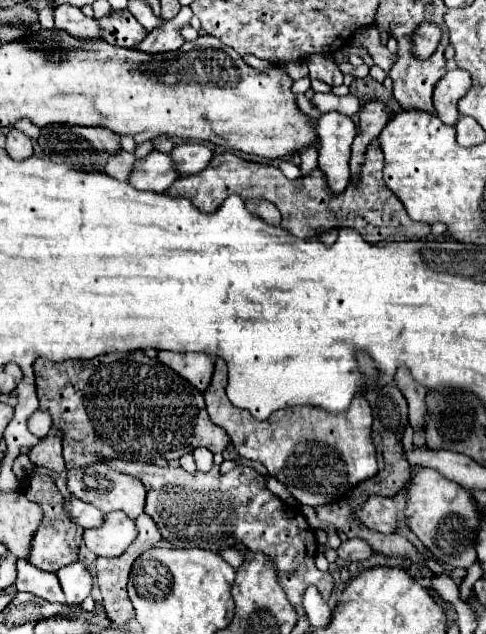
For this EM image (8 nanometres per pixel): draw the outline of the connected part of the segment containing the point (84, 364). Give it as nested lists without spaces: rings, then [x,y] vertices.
[[[143,351],[107,353],[91,361],[53,363],[47,359],[37,359],[33,369],[41,409],[49,411],[53,425],[63,431],[63,457],[67,469],[93,465],[99,459],[127,459],[145,463],[155,459],[179,459],[185,453],[193,453],[197,447],[223,453],[231,443],[225,431],[211,423],[203,393],[161,361],[147,357]]]

